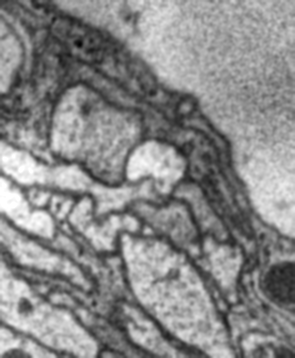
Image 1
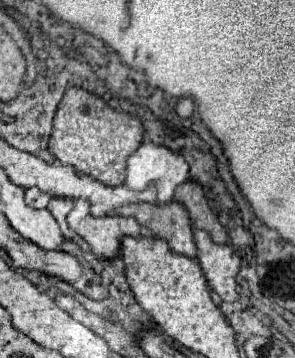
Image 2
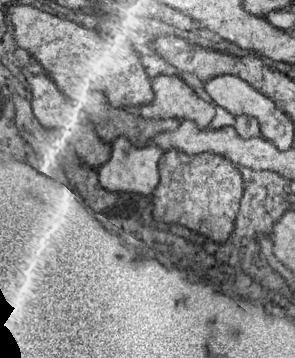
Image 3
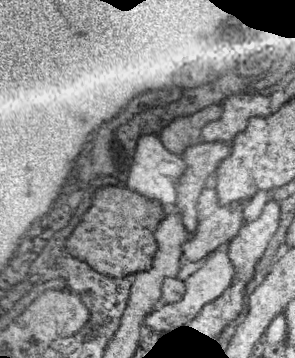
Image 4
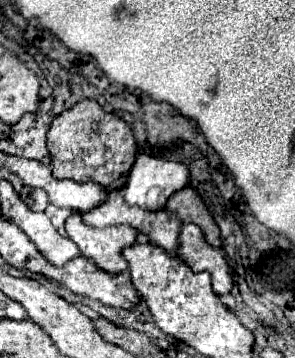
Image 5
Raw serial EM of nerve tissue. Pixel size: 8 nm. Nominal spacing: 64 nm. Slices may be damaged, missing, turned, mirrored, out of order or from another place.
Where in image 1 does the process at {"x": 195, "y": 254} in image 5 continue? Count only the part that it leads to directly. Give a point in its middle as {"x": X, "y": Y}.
{"x": 226, "y": 260}

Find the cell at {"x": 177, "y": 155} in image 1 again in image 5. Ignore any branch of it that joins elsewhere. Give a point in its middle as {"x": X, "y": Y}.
{"x": 148, "y": 171}

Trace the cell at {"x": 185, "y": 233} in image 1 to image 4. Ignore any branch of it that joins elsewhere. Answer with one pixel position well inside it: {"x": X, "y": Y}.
{"x": 201, "y": 158}

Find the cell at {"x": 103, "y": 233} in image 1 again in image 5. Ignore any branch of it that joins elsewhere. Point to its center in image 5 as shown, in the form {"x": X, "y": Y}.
{"x": 103, "y": 245}

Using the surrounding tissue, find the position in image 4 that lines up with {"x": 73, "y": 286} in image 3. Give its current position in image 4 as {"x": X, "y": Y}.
{"x": 52, "y": 76}

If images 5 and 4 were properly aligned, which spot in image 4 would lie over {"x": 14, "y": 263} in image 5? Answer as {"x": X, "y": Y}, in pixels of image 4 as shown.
{"x": 235, "y": 313}

